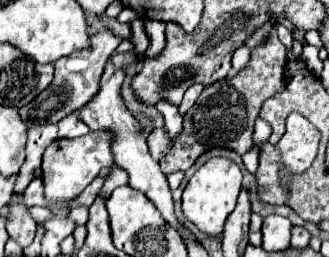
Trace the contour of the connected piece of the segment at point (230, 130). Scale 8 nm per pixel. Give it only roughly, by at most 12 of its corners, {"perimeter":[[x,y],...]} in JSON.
{"perimeter":[[273,27],[235,77],[183,117],[159,161],[187,171],[211,147],[245,155],[261,105],[283,91],[285,45]]}

